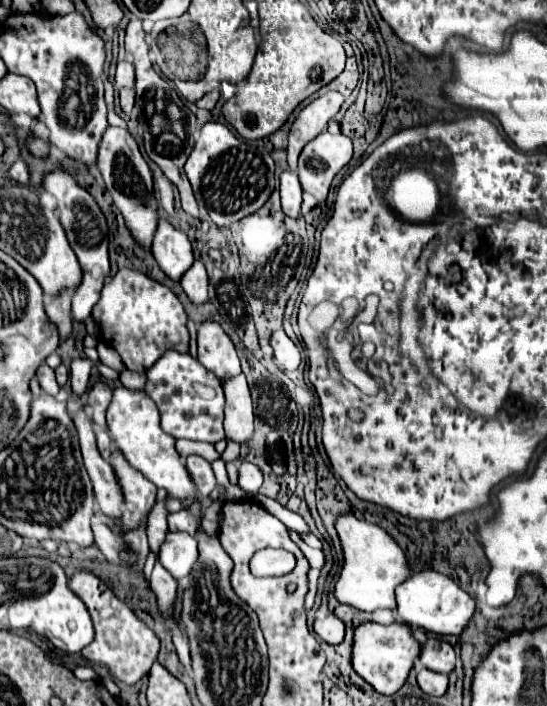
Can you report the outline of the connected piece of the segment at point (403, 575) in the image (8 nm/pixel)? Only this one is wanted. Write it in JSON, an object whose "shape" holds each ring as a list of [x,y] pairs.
{"shape":[[[353,515],[337,519],[337,533],[343,545],[345,565],[339,581],[335,583],[335,597],[341,603],[357,607],[361,611],[395,609],[395,587],[409,577],[409,567],[401,547],[377,525],[359,521]]]}

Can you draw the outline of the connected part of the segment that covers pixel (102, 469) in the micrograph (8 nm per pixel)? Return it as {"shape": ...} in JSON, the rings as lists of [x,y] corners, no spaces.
{"shape":[[[77,411],[73,421],[79,433],[85,469],[93,481],[99,511],[111,521],[117,521],[117,517],[121,517],[121,485],[117,485],[117,475],[113,473],[113,467],[99,455],[91,419],[85,415],[85,411]]]}

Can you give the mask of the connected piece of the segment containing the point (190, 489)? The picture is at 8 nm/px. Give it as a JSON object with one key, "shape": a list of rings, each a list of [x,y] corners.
{"shape":[[[123,385],[115,387],[113,401],[107,409],[107,427],[111,439],[115,441],[121,455],[129,461],[129,465],[137,469],[143,477],[147,477],[151,483],[165,489],[167,497],[179,499],[183,509],[189,509],[193,503],[199,501],[197,485],[193,485],[193,479],[189,477],[181,455],[175,451],[175,439],[161,429],[157,405],[149,397],[145,397],[143,391],[127,389]]]}

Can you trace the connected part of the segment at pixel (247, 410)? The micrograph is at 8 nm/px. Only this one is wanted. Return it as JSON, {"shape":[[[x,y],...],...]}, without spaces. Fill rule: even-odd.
{"shape":[[[245,375],[229,377],[223,381],[225,391],[225,435],[237,443],[243,443],[253,433],[253,403]]]}

